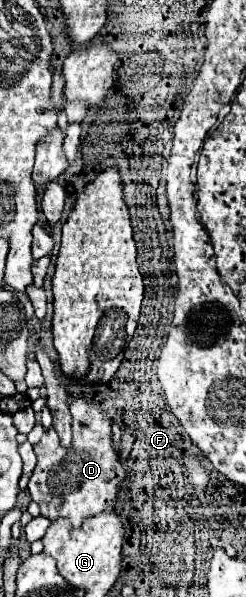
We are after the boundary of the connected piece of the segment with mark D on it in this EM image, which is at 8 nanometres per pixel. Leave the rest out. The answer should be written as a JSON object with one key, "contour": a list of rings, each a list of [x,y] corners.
{"contour":[[[82,398],[70,404],[70,412],[74,412],[72,448],[62,448],[54,430],[44,432],[42,440],[34,446],[38,464],[28,482],[28,490],[32,500],[40,506],[40,514],[44,518],[50,522],[64,518],[70,520],[72,528],[80,528],[86,518],[96,516],[102,510],[110,510],[118,492],[118,484],[124,480],[124,468],[120,464],[118,452],[110,444],[112,432],[106,414]]]}

